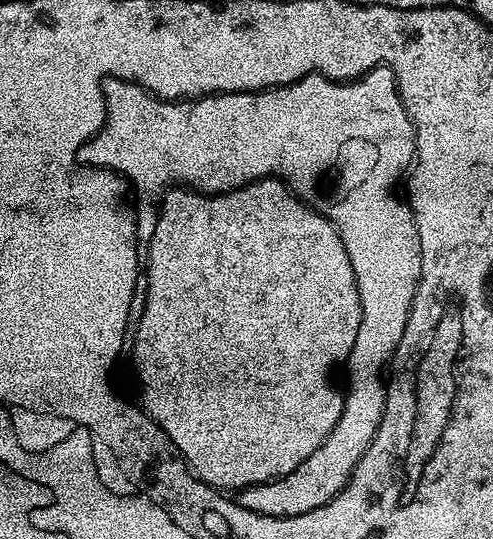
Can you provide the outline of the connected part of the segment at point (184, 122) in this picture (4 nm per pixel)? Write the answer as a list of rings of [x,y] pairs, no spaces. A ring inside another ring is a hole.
[[[376,65],[374,70],[363,75],[362,78],[354,80],[332,80],[323,77],[321,74],[306,74],[301,81],[291,82],[287,86],[276,86],[273,90],[261,90],[253,94],[209,94],[190,102],[187,100],[164,100],[156,98],[154,94],[138,86],[135,82],[122,80],[111,80],[103,86],[103,99],[105,100],[105,120],[103,127],[96,132],[93,139],[95,146],[94,165],[108,170],[114,170],[122,174],[124,179],[133,187],[133,198],[143,198],[143,202],[133,202],[135,211],[135,240],[151,238],[153,228],[159,219],[157,207],[160,205],[164,193],[172,188],[190,188],[201,194],[227,194],[231,190],[240,190],[242,186],[248,186],[250,182],[260,182],[263,178],[277,178],[291,187],[292,194],[300,202],[306,202],[311,209],[325,216],[335,225],[341,240],[345,244],[345,252],[349,252],[349,260],[353,264],[353,272],[357,280],[357,292],[361,300],[361,328],[357,328],[357,340],[353,340],[353,352],[349,352],[345,363],[345,374],[347,370],[347,386],[343,396],[343,411],[341,420],[333,424],[333,432],[325,436],[321,448],[305,460],[305,464],[297,464],[293,472],[289,472],[284,478],[276,478],[273,482],[262,482],[260,486],[248,486],[238,495],[237,501],[240,506],[249,508],[258,514],[265,516],[301,516],[305,512],[313,512],[313,508],[321,508],[333,500],[333,496],[340,494],[345,484],[353,476],[353,468],[365,456],[369,444],[373,444],[373,436],[381,424],[381,416],[385,412],[385,400],[387,399],[387,387],[385,385],[385,371],[389,363],[395,357],[395,349],[405,332],[405,324],[409,320],[409,312],[413,304],[415,289],[421,276],[421,240],[417,236],[415,218],[411,215],[411,208],[402,197],[395,195],[395,185],[400,185],[401,179],[408,173],[413,162],[413,151],[415,148],[415,128],[411,124],[411,118],[407,109],[399,98],[399,85],[395,83],[395,73],[389,66]]]

